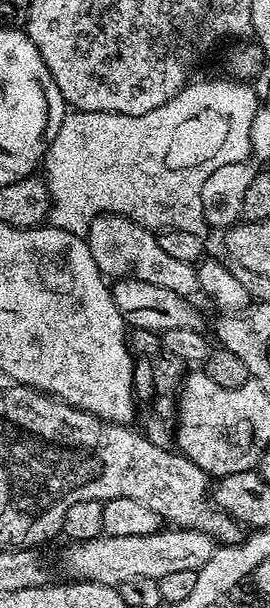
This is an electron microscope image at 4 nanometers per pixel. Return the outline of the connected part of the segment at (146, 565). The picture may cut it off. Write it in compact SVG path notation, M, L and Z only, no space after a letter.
M165 527L163 530L139 536L138 538L118 538L98 535L93 540L72 542L64 552L64 568L73 581L89 580L95 584L105 584L111 588L130 582L130 578L154 578L161 580L166 574L181 570L196 573L209 562L218 547L217 541L200 532L197 528Z

